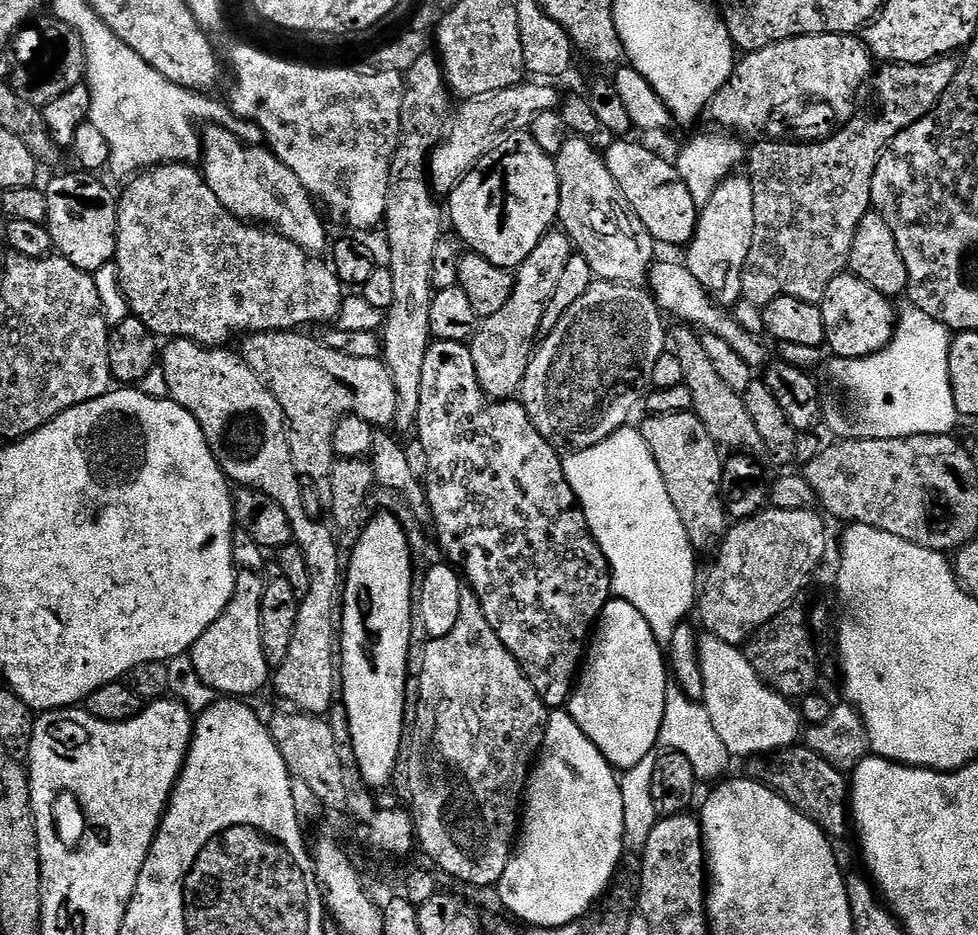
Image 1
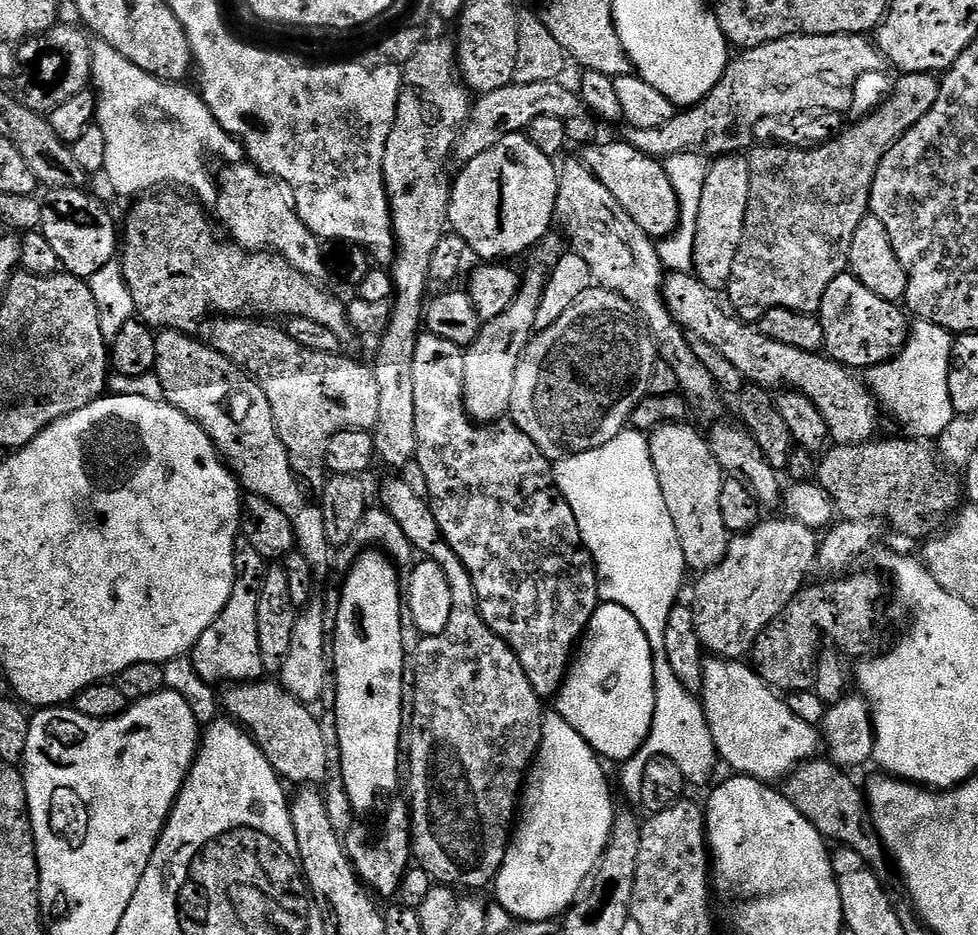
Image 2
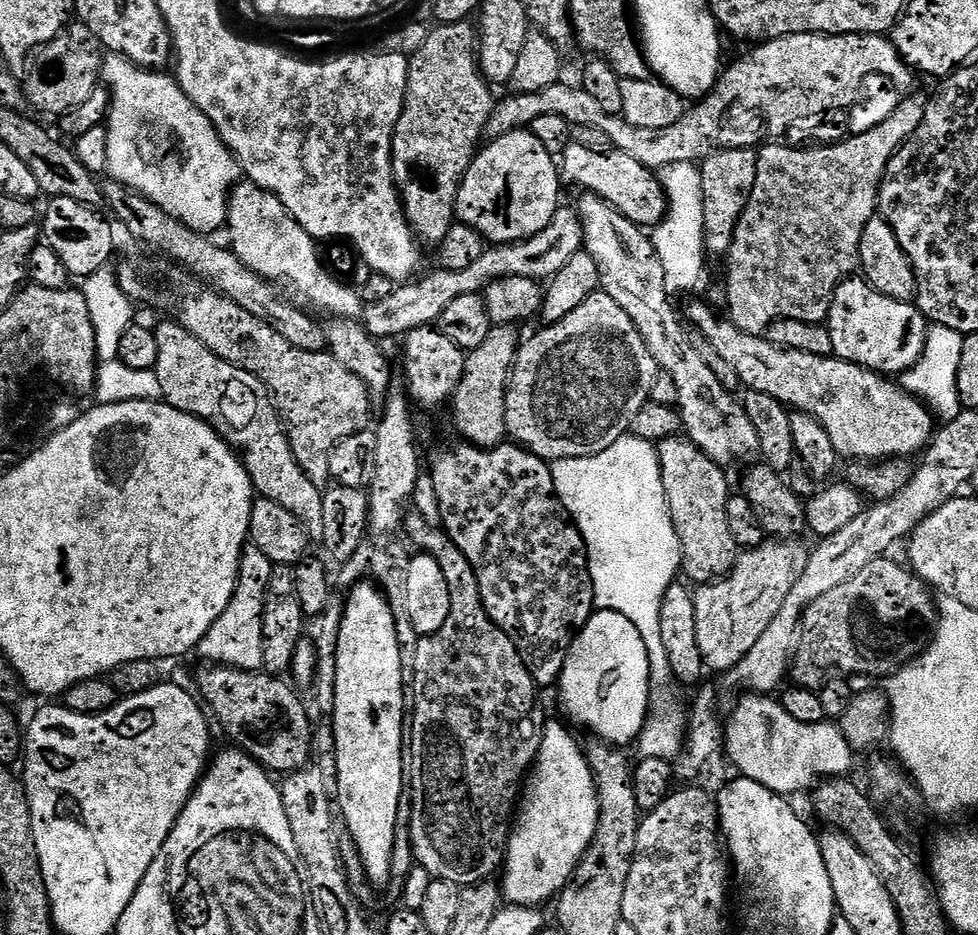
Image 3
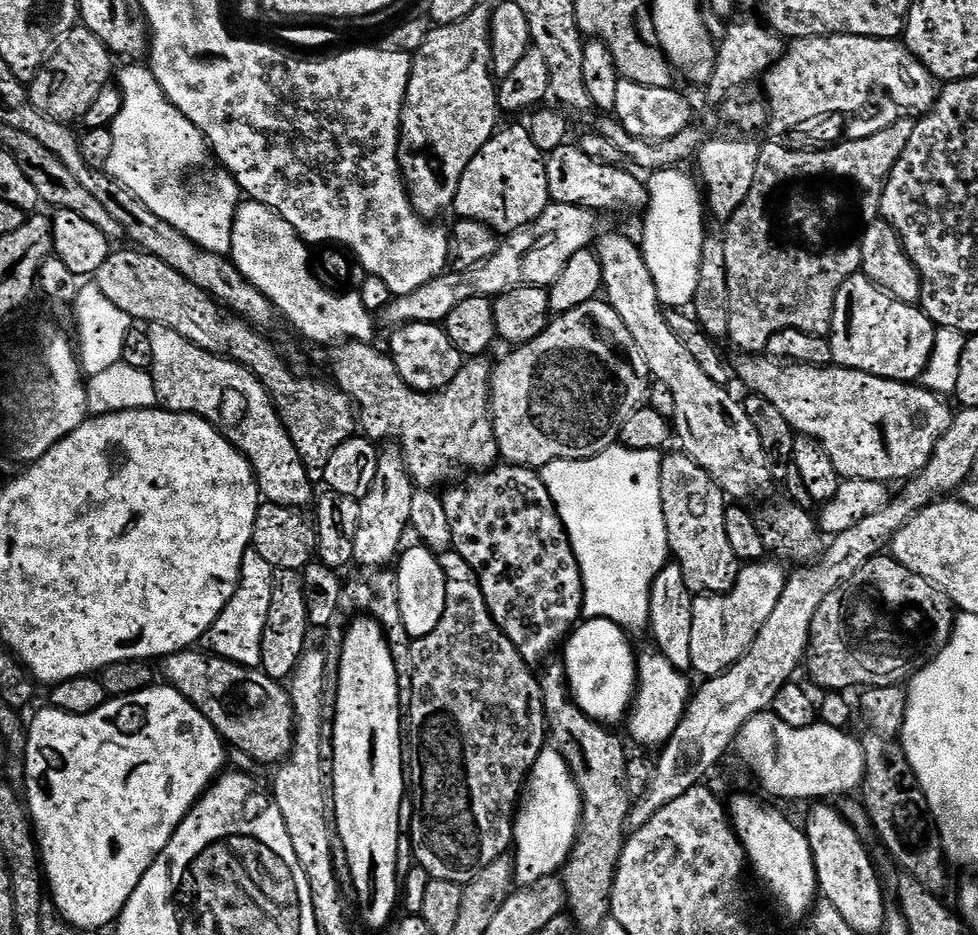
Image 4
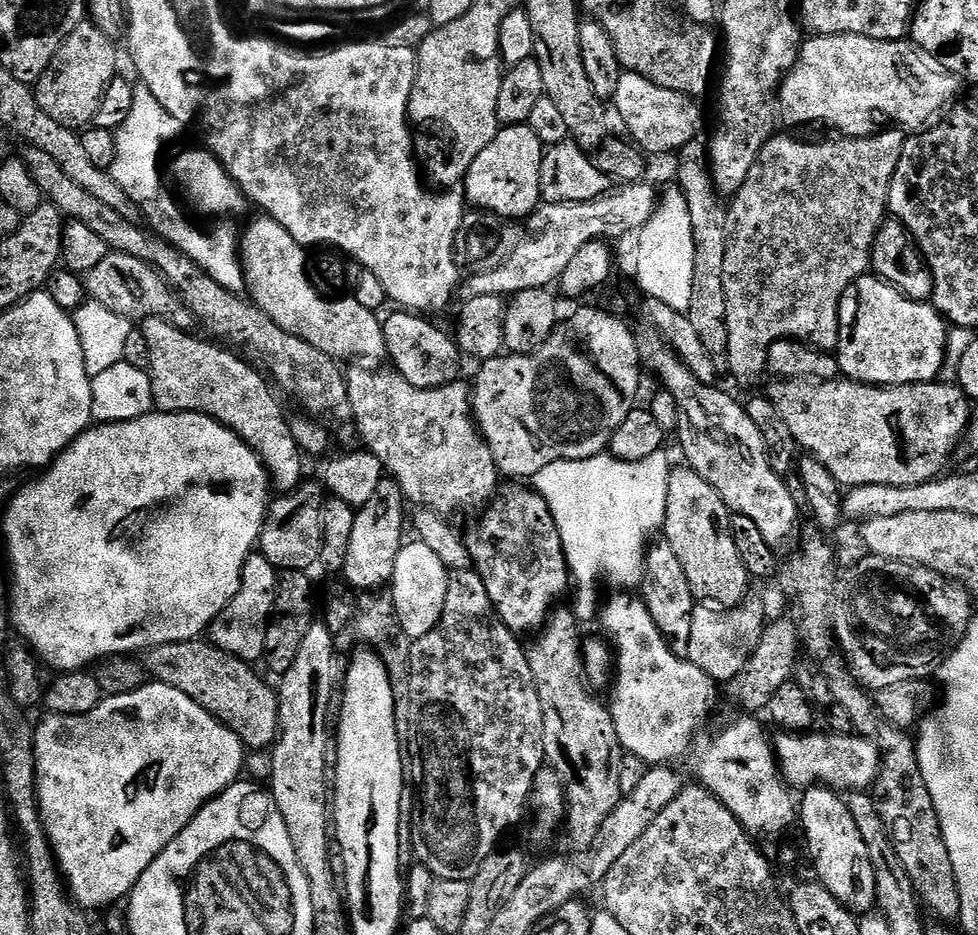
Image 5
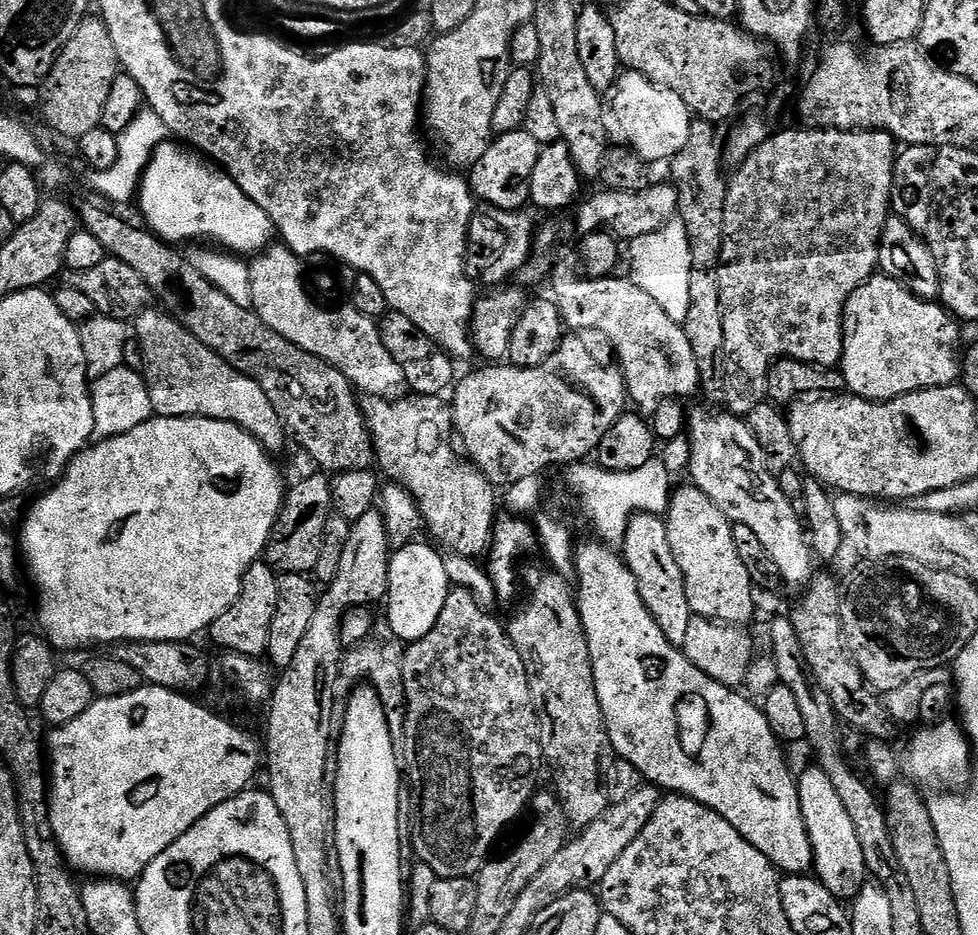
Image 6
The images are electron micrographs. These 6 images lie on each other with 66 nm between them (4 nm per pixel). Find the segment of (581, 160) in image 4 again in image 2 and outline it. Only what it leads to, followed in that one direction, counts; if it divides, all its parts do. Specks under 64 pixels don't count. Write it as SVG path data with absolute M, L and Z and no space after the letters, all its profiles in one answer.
M597 142L583 149L584 165L618 198L618 206L638 222L638 226L647 236L663 238L673 235L680 227L680 207L678 194L674 194L674 186L670 186L670 178L666 174L663 163L657 157L642 154L633 144L603 144Z

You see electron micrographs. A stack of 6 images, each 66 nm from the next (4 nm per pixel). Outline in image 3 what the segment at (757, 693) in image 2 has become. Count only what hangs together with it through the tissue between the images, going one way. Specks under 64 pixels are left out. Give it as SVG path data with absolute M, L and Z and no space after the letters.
M744 694L741 697L741 700L733 706L732 713L729 716L727 713L722 748L725 753L728 751L731 762L740 770L739 775L743 779L758 782L772 792L777 792L779 796L792 798L795 792L807 793L815 789L821 780L844 778L851 773L848 771L852 768L854 753L846 742L843 731L835 723L797 722L794 718L790 718L790 714L786 714L779 699L768 694Z

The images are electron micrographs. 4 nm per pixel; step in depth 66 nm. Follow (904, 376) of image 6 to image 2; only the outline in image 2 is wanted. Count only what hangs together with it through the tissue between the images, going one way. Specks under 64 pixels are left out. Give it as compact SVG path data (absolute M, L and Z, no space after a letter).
M851 271L843 272L826 286L826 298L822 298L818 315L824 335L823 351L846 368L867 370L884 364L898 356L908 342L910 320L905 309L866 290Z

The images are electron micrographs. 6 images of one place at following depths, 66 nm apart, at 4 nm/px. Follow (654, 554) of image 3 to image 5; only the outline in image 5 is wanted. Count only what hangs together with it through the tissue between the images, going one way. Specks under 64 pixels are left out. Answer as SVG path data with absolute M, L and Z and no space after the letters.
M661 450L641 460L619 460L611 454L591 456L589 460L559 460L538 470L534 477L536 492L544 499L546 506L550 506L558 534L562 538L574 596L576 592L574 611L577 621L597 619L596 587L600 579L617 584L620 590L635 589L643 580L644 558L650 551L651 536L663 529L666 518L666 486L670 471L666 453Z

